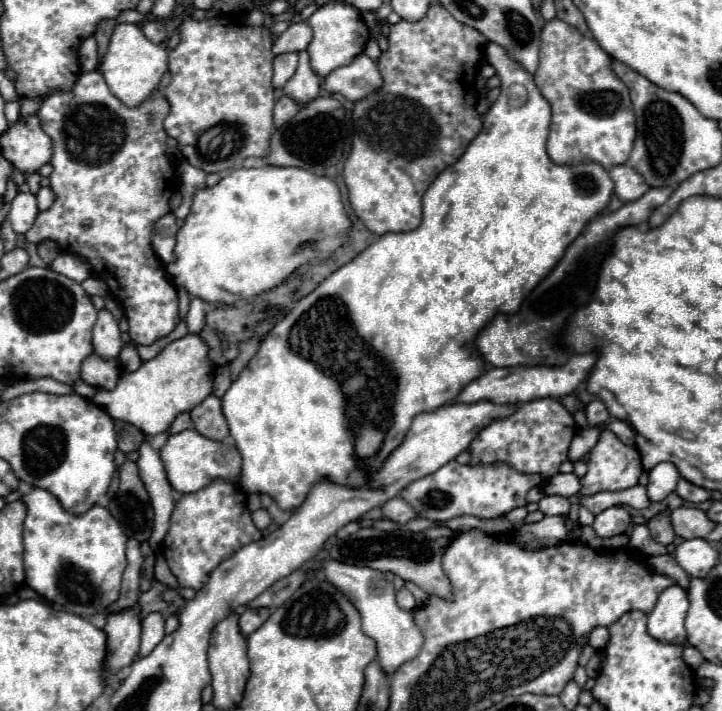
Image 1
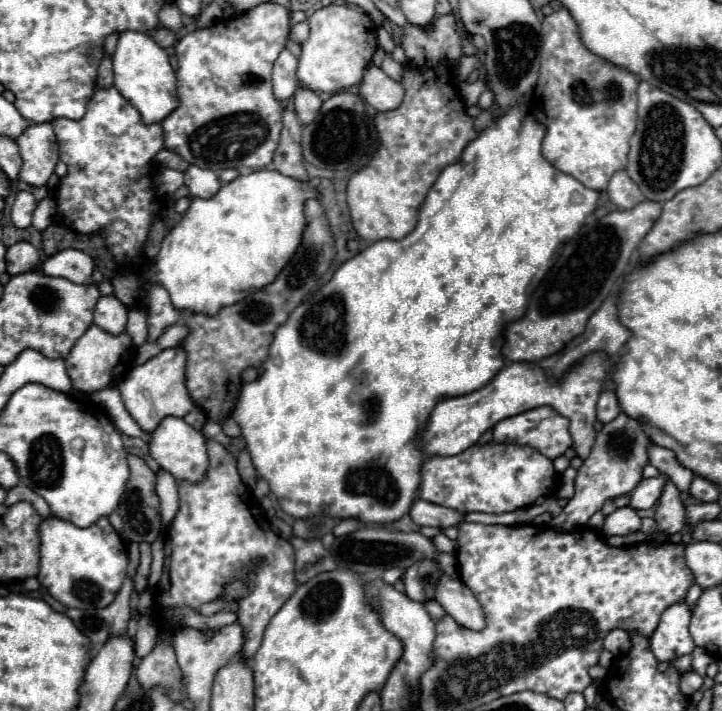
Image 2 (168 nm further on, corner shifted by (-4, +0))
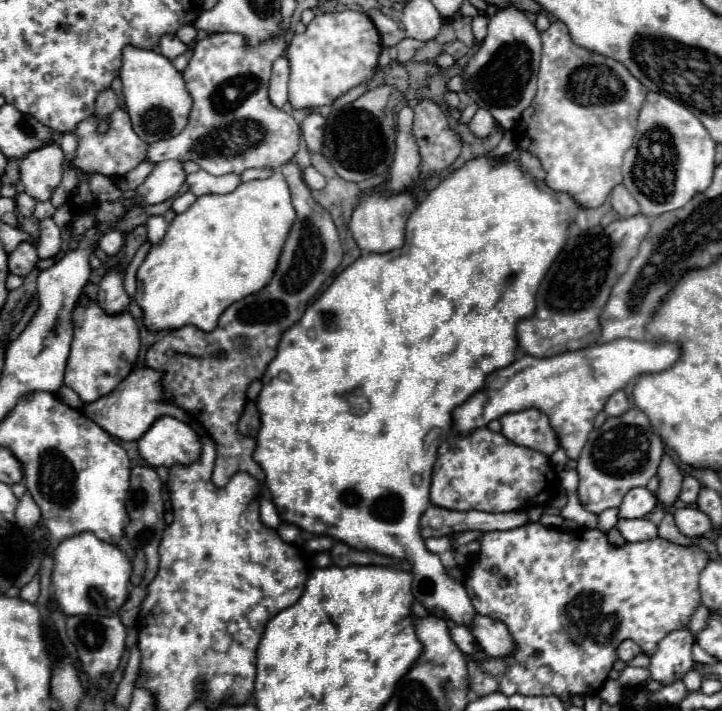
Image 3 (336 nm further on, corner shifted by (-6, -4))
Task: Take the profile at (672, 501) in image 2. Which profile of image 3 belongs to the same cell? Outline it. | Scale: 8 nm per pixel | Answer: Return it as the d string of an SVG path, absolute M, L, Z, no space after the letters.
M664 455L662 463L658 467L658 477L660 477L660 487L658 487L658 505L670 507L676 503L680 489L682 489L682 475L678 465Z

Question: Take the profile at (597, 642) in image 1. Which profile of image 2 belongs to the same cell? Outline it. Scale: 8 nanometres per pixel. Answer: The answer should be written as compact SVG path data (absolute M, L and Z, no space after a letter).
M614 629L606 635L604 639L604 647L608 651L612 651L614 655L626 655L632 647L632 641L630 641L630 633L624 631L624 629Z

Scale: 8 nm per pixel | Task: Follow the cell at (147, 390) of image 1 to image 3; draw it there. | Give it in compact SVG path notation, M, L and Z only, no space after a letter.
M134 369L108 397L100 397L98 401L84 405L84 413L96 421L102 429L106 429L112 437L118 437L122 441L138 441L150 425L162 415L176 417L184 423L190 421L190 415L184 409L178 409L178 405L170 405L170 401L162 401L162 385L158 385L158 373L154 369Z

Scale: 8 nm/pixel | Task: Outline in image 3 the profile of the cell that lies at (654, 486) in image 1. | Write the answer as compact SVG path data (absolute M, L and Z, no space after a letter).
M634 487L626 493L626 497L620 505L618 517L622 517L622 519L646 517L654 507L656 507L656 495L646 487Z

